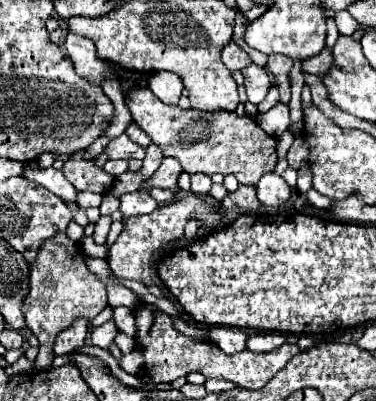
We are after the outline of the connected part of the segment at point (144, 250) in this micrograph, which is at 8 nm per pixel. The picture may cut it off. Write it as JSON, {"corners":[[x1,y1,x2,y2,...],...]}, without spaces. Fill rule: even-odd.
{"corners":[[188,193,188,195,182,195,178,201,174,201,172,205,158,207,156,211,152,211,148,215,122,219,124,229,118,235,118,239,114,241,114,245,108,249,108,265,110,265,112,273,120,279,134,279,134,281,140,281,144,285,158,283,156,265,160,261,160,255,164,253,164,249,168,249,168,245,172,245,174,241,178,241,182,237,184,225,192,215,198,221,214,227,214,223,222,221,224,213,220,211,220,203,216,203,216,199,212,199,210,195]]}

